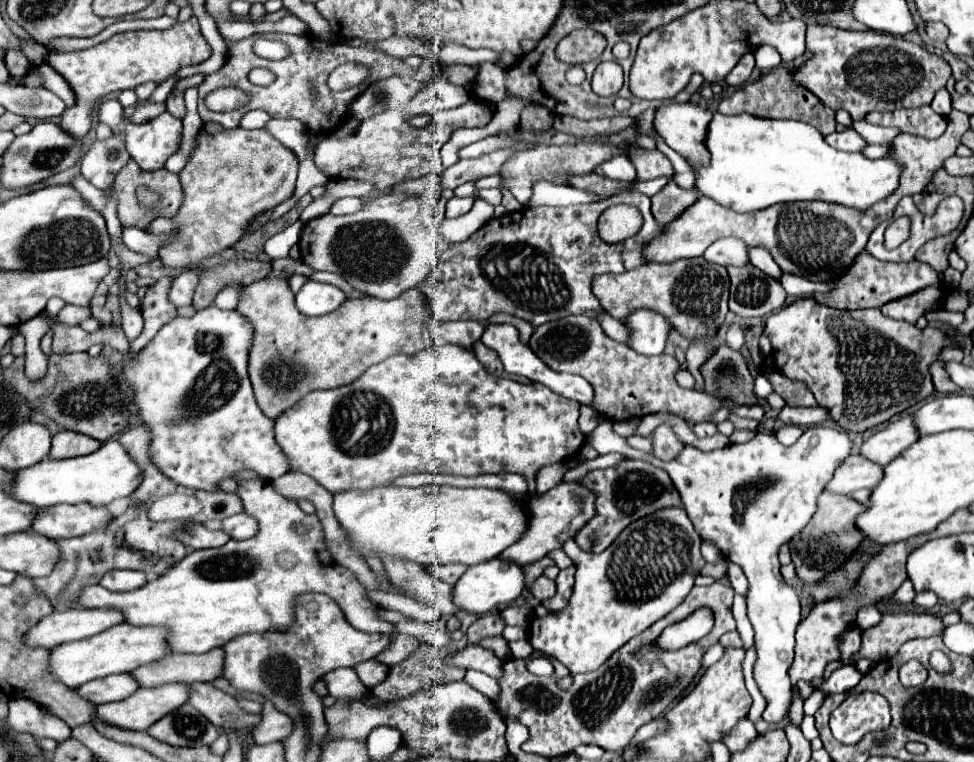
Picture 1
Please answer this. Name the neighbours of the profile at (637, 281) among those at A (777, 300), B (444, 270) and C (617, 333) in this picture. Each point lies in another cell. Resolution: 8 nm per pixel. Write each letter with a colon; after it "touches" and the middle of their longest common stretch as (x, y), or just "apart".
A: touches (729, 290)
B: touches (607, 273)
C: touches (612, 316)

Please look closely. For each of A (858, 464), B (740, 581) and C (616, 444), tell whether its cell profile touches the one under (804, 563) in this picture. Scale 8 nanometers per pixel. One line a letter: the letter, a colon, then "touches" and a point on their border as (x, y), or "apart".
A: touches (837, 493)
B: apart
C: touches (809, 519)

